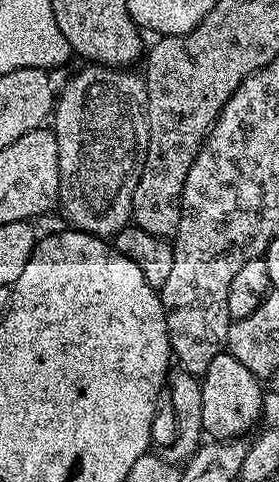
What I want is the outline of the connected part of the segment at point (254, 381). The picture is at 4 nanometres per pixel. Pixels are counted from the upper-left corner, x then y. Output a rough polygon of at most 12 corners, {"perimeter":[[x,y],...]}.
{"perimeter":[[223,352],[200,379],[203,428],[237,440],[261,418],[262,383]]}

